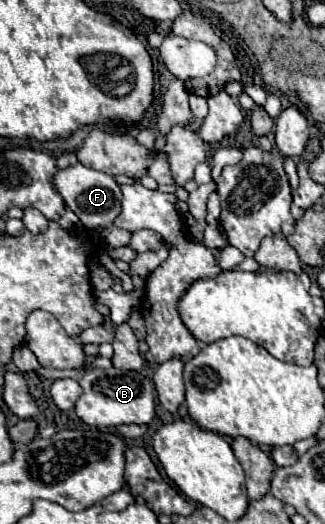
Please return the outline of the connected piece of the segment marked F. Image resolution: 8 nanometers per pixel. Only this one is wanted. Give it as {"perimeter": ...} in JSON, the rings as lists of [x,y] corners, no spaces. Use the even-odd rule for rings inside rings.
{"perimeter":[[[76,163],[76,165],[60,169],[56,173],[54,175],[54,185],[56,185],[58,193],[62,195],[66,207],[70,207],[78,215],[82,225],[92,233],[98,233],[100,229],[110,227],[112,221],[120,213],[120,201],[122,201],[120,185],[108,173],[102,173],[102,171],[90,169],[90,167],[82,165],[82,163]]]}

